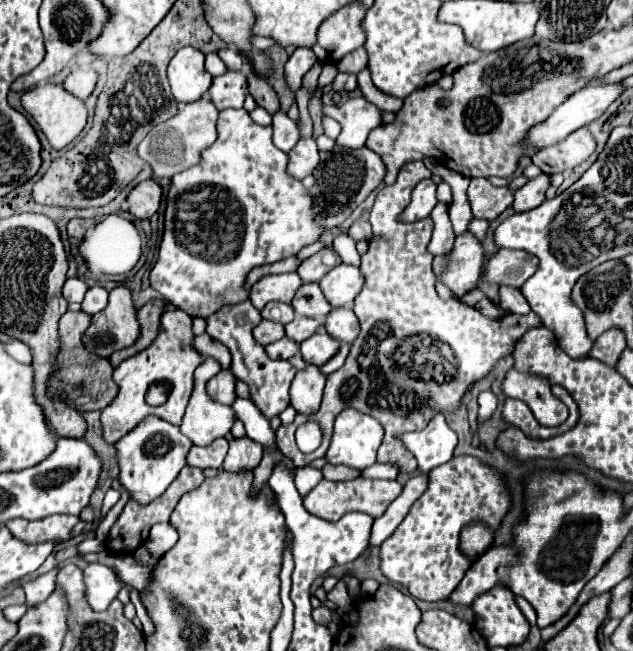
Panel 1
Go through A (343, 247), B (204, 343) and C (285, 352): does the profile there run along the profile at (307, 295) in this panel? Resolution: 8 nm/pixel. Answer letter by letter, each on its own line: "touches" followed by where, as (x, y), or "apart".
A: apart
B: apart
C: apart

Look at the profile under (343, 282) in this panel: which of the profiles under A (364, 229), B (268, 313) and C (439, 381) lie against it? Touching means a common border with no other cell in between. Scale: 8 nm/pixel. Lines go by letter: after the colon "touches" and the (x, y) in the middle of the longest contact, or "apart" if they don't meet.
A: apart
B: apart
C: touches (360, 288)

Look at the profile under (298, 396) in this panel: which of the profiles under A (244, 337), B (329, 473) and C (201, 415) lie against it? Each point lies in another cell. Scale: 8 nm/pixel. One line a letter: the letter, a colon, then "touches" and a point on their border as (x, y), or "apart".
A: touches (289, 388)
B: apart
C: apart

